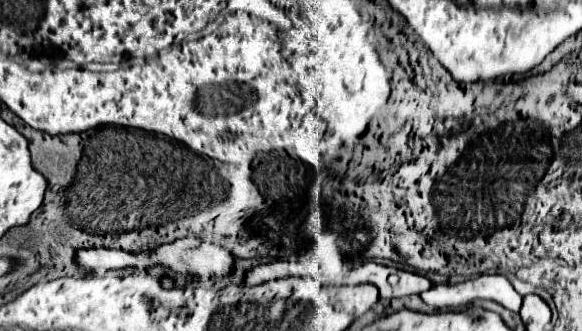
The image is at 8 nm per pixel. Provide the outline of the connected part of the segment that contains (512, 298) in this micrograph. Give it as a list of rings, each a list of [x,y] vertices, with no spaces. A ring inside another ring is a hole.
[[[483,274],[459,284],[433,284],[429,290],[421,292],[421,298],[435,310],[457,310],[477,300],[493,300],[513,312],[519,312],[523,300],[503,274]]]

